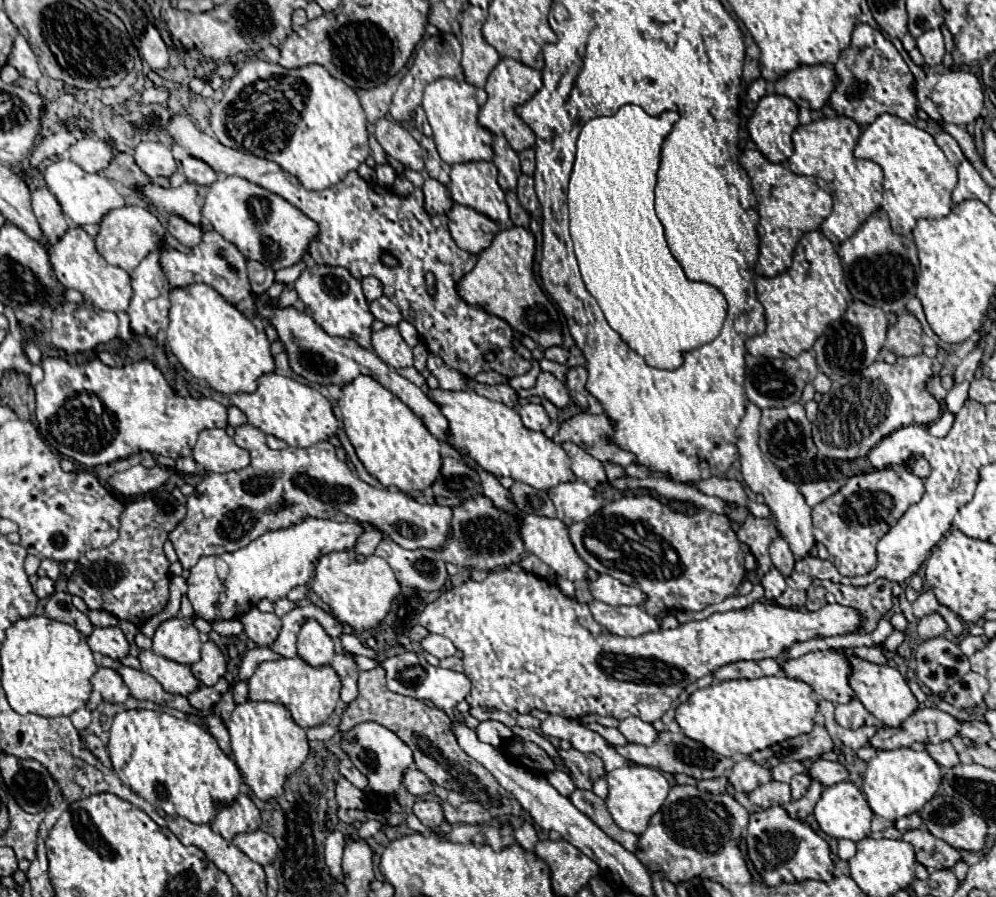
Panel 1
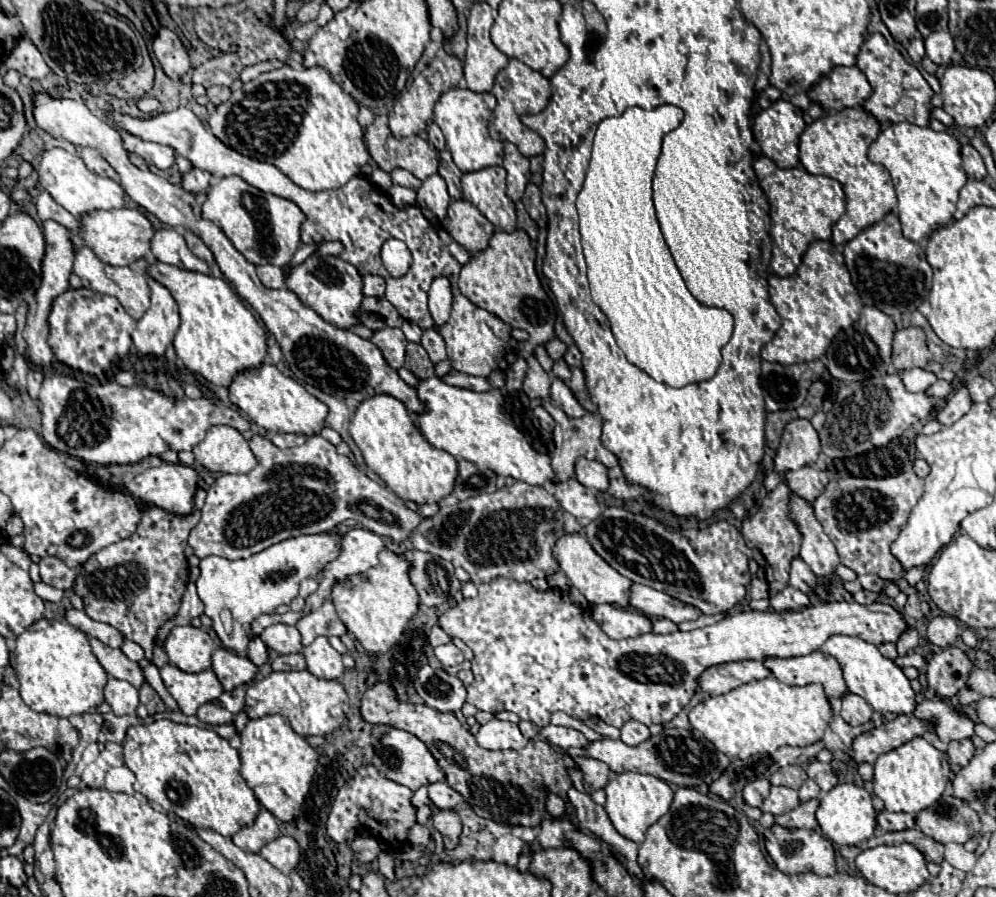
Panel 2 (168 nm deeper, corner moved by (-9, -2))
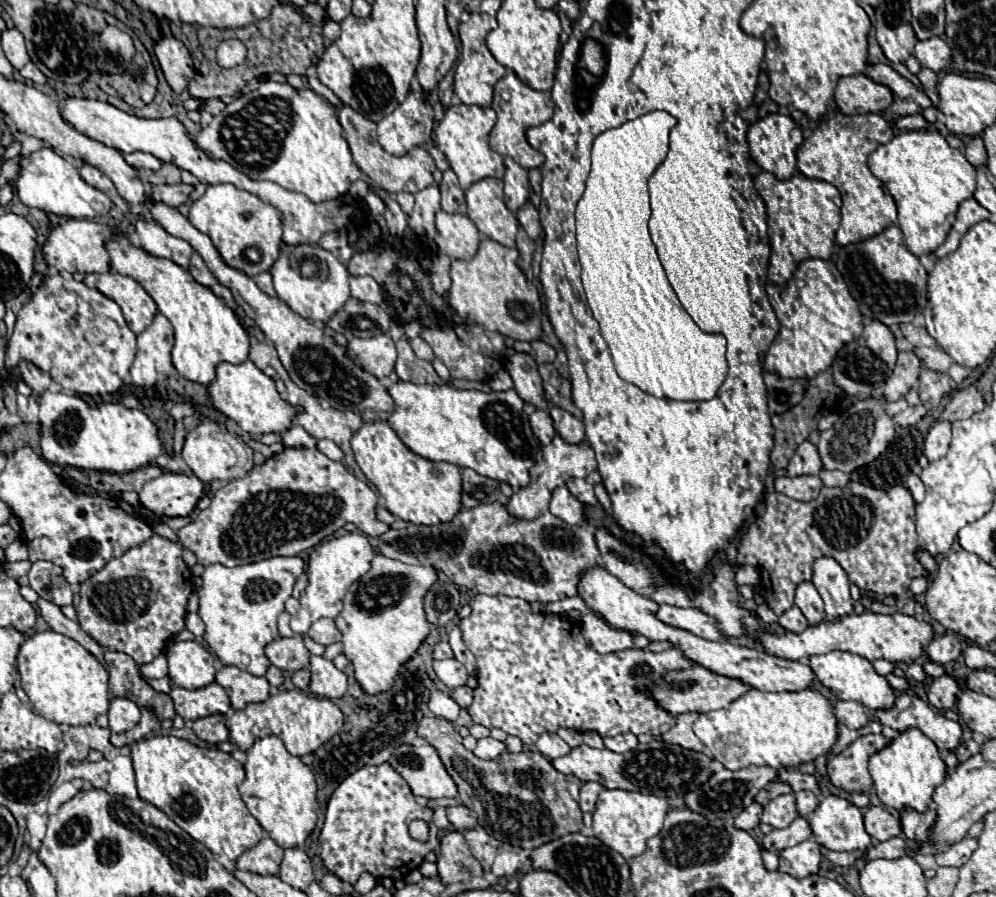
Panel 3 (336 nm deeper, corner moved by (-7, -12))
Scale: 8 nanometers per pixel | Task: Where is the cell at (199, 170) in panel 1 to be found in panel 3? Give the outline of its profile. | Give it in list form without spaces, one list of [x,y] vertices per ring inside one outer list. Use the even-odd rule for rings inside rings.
[[[179,183],[179,185],[149,185],[149,197],[153,201],[161,201],[169,207],[179,207],[187,201],[187,195],[193,191],[191,185]]]

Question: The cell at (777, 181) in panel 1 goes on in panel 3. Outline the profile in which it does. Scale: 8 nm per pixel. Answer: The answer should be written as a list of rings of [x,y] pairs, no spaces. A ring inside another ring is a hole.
[[[763,171],[755,177],[755,189],[767,205],[767,225],[771,239],[771,261],[769,261],[769,281],[783,285],[791,279],[795,267],[811,257],[829,259],[835,247],[835,231],[839,227],[841,197],[839,191],[821,179],[809,179],[801,173],[791,179],[779,181],[775,175]]]

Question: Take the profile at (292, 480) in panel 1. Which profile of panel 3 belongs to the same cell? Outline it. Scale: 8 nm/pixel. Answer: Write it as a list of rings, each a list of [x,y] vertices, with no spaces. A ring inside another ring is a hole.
[[[315,447],[283,449],[281,453],[267,459],[263,465],[253,467],[245,477],[229,481],[225,487],[221,487],[211,499],[211,505],[205,511],[201,511],[195,521],[179,529],[177,537],[187,549],[195,553],[197,563],[201,565],[223,563],[225,567],[235,567],[235,565],[263,561],[277,555],[283,555],[283,557],[299,555],[319,545],[325,537],[333,535],[345,523],[355,523],[365,535],[379,537],[389,527],[375,517],[375,505],[377,505],[375,491],[367,483],[351,475],[343,467],[343,463],[331,461]]]

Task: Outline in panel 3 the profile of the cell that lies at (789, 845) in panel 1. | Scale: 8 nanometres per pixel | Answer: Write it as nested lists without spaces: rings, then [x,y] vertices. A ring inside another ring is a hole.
[[[807,839],[795,847],[787,847],[779,853],[779,871],[793,877],[807,877],[819,871],[821,867],[821,847],[815,839]]]

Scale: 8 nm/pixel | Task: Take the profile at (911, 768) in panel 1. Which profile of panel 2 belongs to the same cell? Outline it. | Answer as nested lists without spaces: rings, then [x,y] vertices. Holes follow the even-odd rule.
[[[917,737],[889,753],[883,753],[875,761],[875,795],[883,799],[885,809],[891,813],[911,813],[917,815],[919,811],[933,805],[945,791],[949,783],[949,763],[947,755],[943,751],[937,751],[931,743],[927,743],[923,737]]]

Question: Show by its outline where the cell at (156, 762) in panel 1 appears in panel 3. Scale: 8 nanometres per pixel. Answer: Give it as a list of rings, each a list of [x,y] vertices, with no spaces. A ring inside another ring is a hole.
[[[159,735],[133,743],[131,759],[139,797],[159,807],[171,821],[215,855],[237,861],[243,851],[253,849],[263,839],[263,827],[259,827],[257,819],[247,811],[237,791],[245,779],[245,769],[229,753],[215,747],[197,747],[171,735]]]

